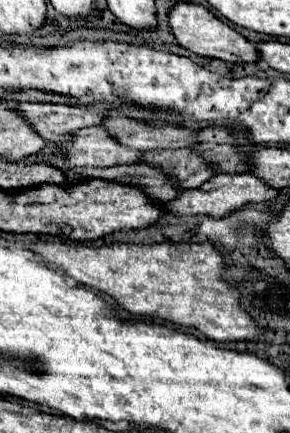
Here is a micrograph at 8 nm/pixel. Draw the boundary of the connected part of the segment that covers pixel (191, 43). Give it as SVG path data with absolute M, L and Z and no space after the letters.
M178 3L176 7L172 7L168 19L170 19L170 27L172 27L176 41L184 49L188 49L196 55L214 57L214 59L222 59L222 61L230 61L230 63L256 63L260 59L254 43L250 43L244 35L240 35L226 23L222 23L218 17L214 17L214 13L210 13L202 5Z

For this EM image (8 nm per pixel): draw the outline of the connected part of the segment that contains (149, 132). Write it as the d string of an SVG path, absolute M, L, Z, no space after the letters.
M106 117L102 127L124 147L136 151L154 151L154 149L180 149L196 143L196 133L184 127L150 127L146 123L126 119L126 117Z

